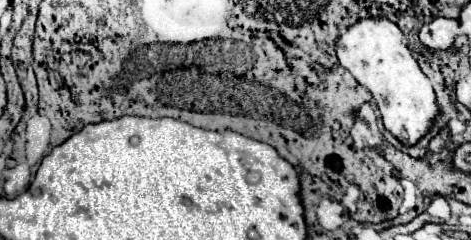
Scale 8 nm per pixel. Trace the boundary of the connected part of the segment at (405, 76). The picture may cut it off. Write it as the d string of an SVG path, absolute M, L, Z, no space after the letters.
M365 18L347 28L337 40L337 58L355 80L365 86L377 100L383 116L383 126L405 146L417 144L429 134L441 108L435 100L431 80L421 72L417 60L411 56L407 38L397 24L387 18Z

